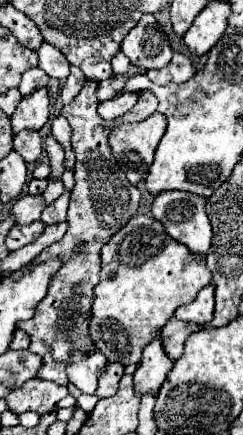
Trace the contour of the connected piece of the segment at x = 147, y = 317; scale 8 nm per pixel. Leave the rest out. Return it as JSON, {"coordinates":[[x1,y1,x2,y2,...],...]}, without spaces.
{"coordinates":[[134,216,124,228,120,228,120,232,110,238,108,244,102,246,102,272,100,284,94,288,90,336,98,350,108,356,108,362,134,364,140,360,144,346,148,346,160,328,174,316,174,310,192,302,200,288,208,284,212,284,212,274,206,268,204,256,192,254,184,244,170,238,158,220,150,216]]}

